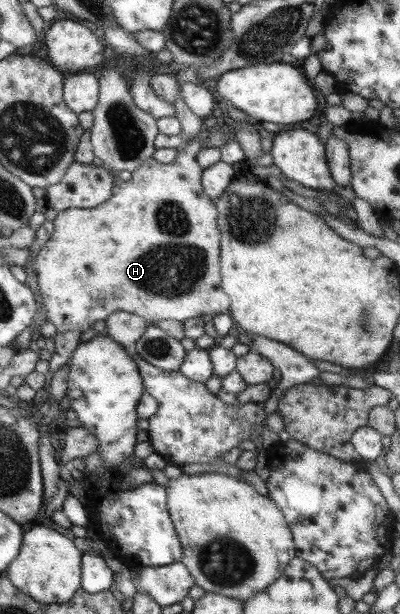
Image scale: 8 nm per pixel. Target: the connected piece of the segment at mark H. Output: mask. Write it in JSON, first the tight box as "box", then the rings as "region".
{"box":[34,92,229,333],"region":[[[180,92],[178,93],[178,98],[175,100],[175,103],[173,103],[175,115],[174,118],[179,122],[180,125],[180,136],[182,137],[182,142],[180,142],[179,147],[176,149],[176,158],[170,163],[170,164],[161,164],[156,163],[156,161],[153,158],[147,158],[146,160],[143,160],[141,164],[133,170],[133,173],[131,173],[131,178],[127,181],[121,181],[117,178],[115,178],[113,182],[113,188],[111,190],[111,196],[103,202],[103,204],[99,204],[99,206],[95,206],[95,208],[67,208],[65,210],[57,212],[55,218],[53,218],[53,232],[51,232],[51,237],[49,238],[48,242],[45,242],[43,244],[43,248],[39,249],[39,253],[37,253],[37,257],[35,257],[34,262],[34,271],[36,274],[37,284],[38,284],[38,291],[41,295],[41,301],[44,305],[45,309],[45,318],[53,326],[55,327],[56,332],[62,332],[64,333],[67,330],[79,330],[80,332],[83,332],[85,329],[89,329],[90,326],[97,320],[104,321],[112,312],[115,311],[123,311],[128,312],[129,314],[137,315],[148,323],[153,323],[157,320],[176,320],[177,322],[182,323],[184,320],[189,320],[189,318],[193,317],[199,317],[201,314],[209,314],[209,316],[217,315],[219,313],[228,313],[229,312],[229,298],[227,298],[227,295],[223,290],[221,290],[220,287],[220,270],[219,270],[219,248],[220,248],[220,233],[217,229],[217,213],[215,210],[215,205],[213,204],[213,200],[210,199],[203,191],[202,186],[200,183],[200,177],[202,174],[202,169],[197,163],[196,157],[197,154],[200,152],[200,148],[204,145],[202,145],[202,140],[198,138],[198,135],[201,131],[201,124],[202,120],[199,119],[197,116],[194,116],[189,110],[188,107],[183,103],[183,100],[180,98]]]}

